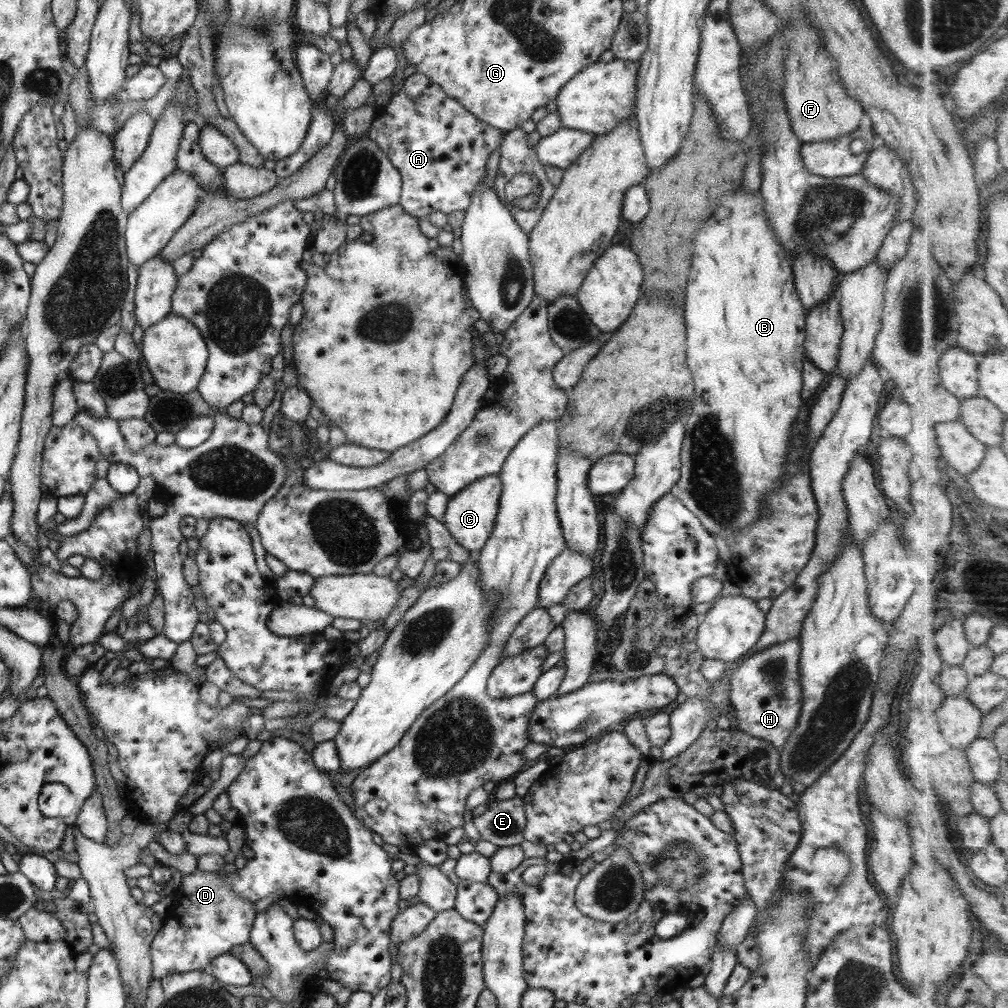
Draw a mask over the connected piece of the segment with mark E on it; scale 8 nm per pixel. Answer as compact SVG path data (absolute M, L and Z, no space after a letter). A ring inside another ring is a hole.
M515 795L507 800L490 799L484 807L474 812L472 823L480 838L496 847L519 845L524 840L522 832L526 824L522 798Z

